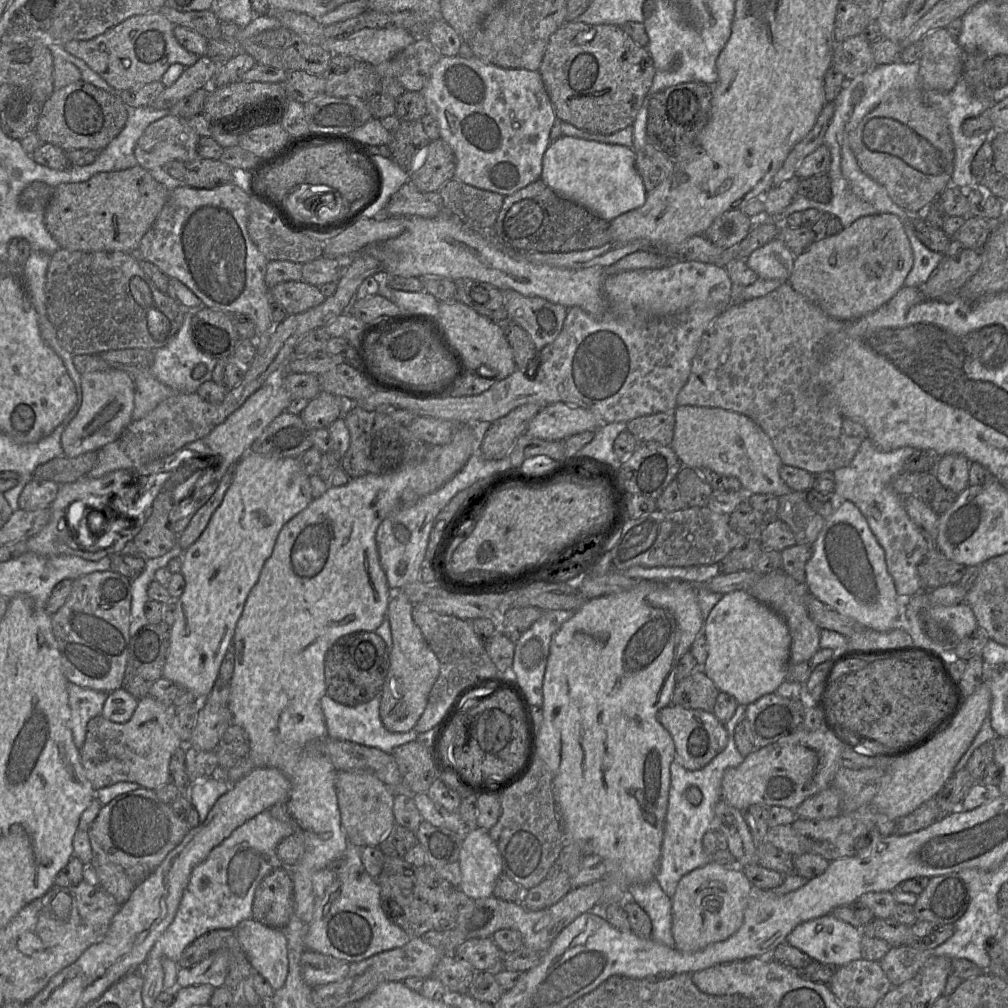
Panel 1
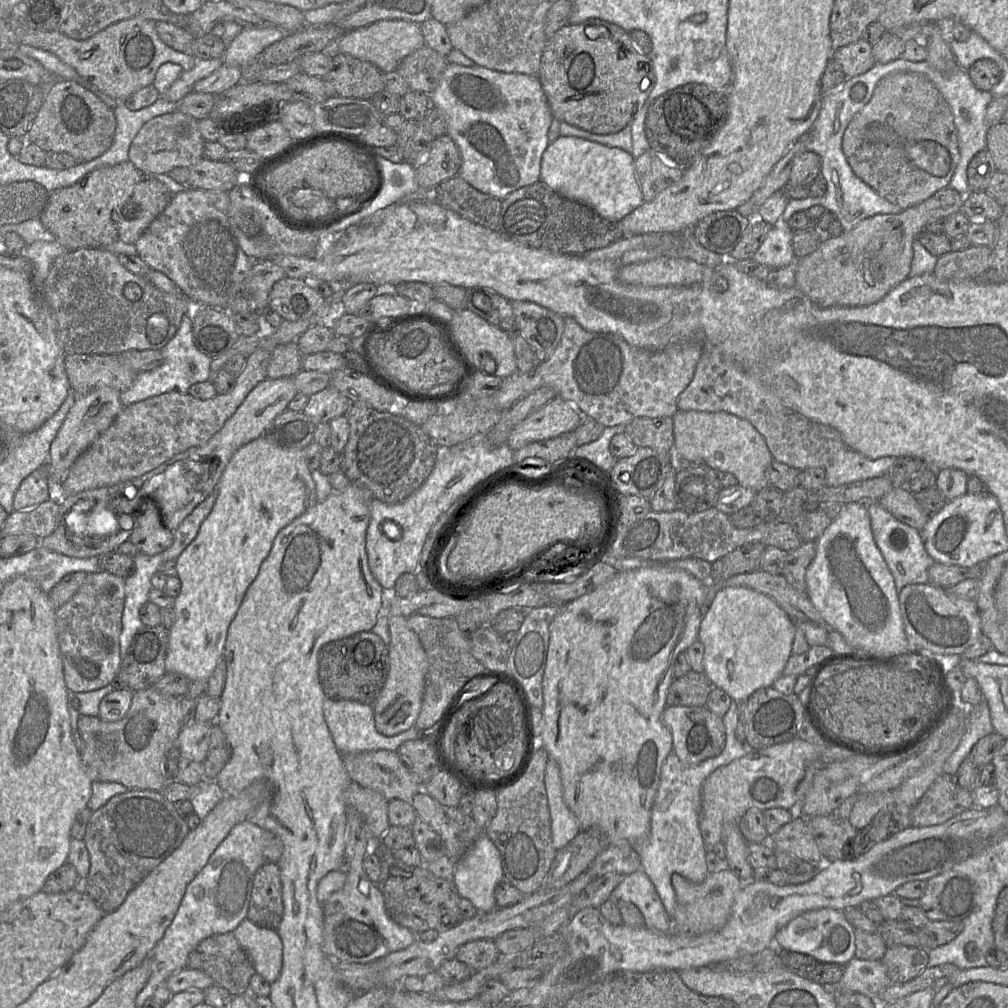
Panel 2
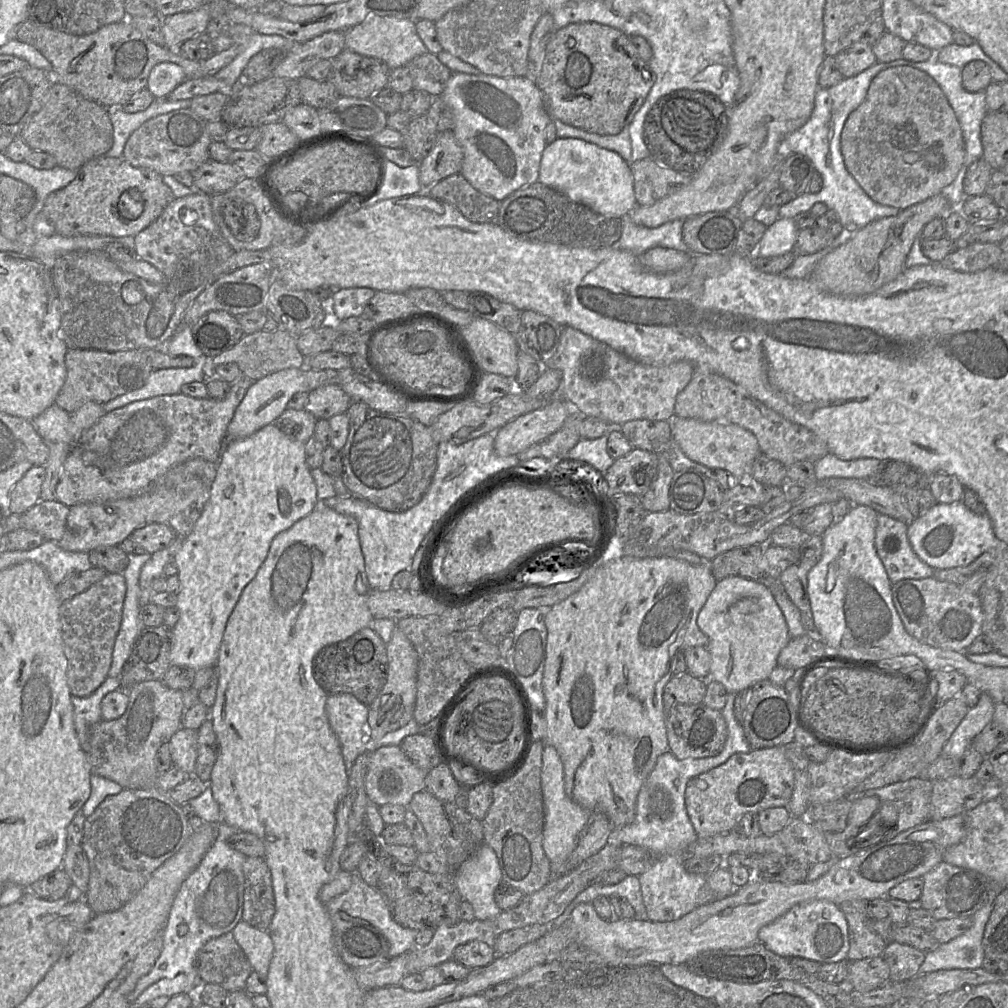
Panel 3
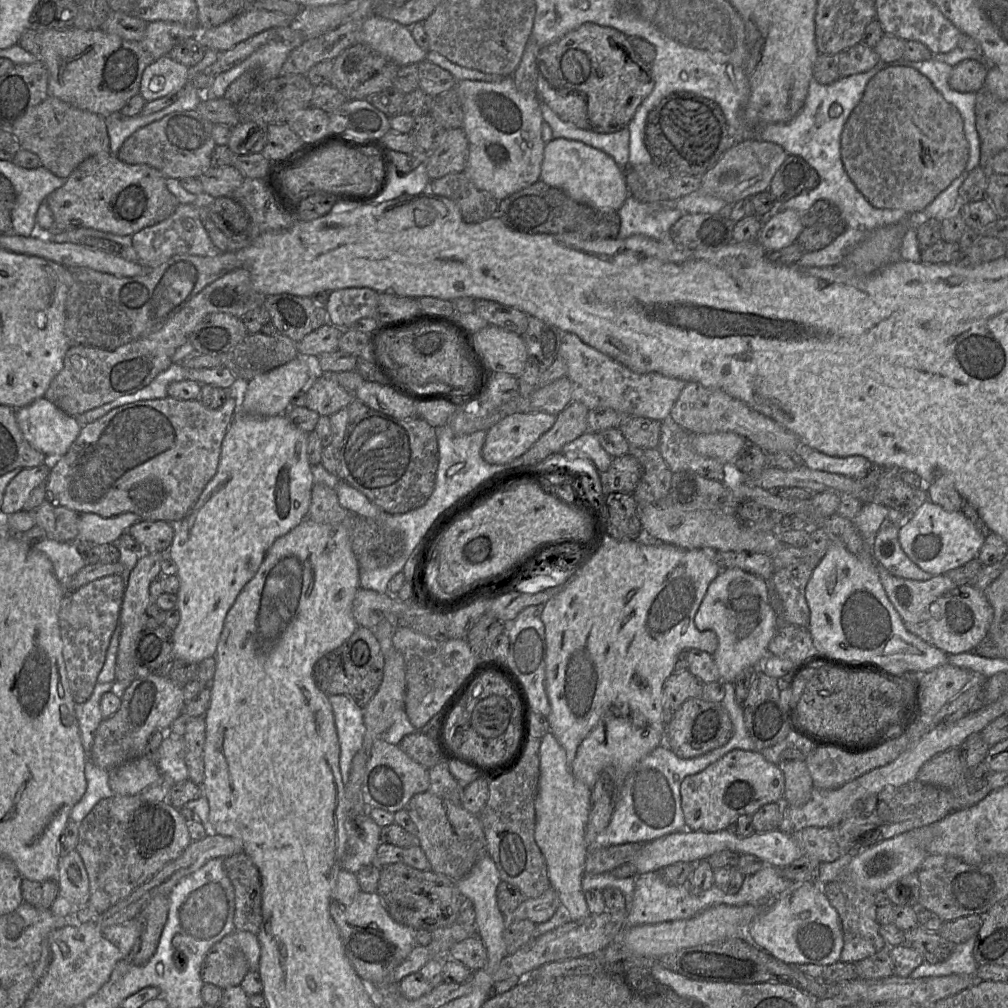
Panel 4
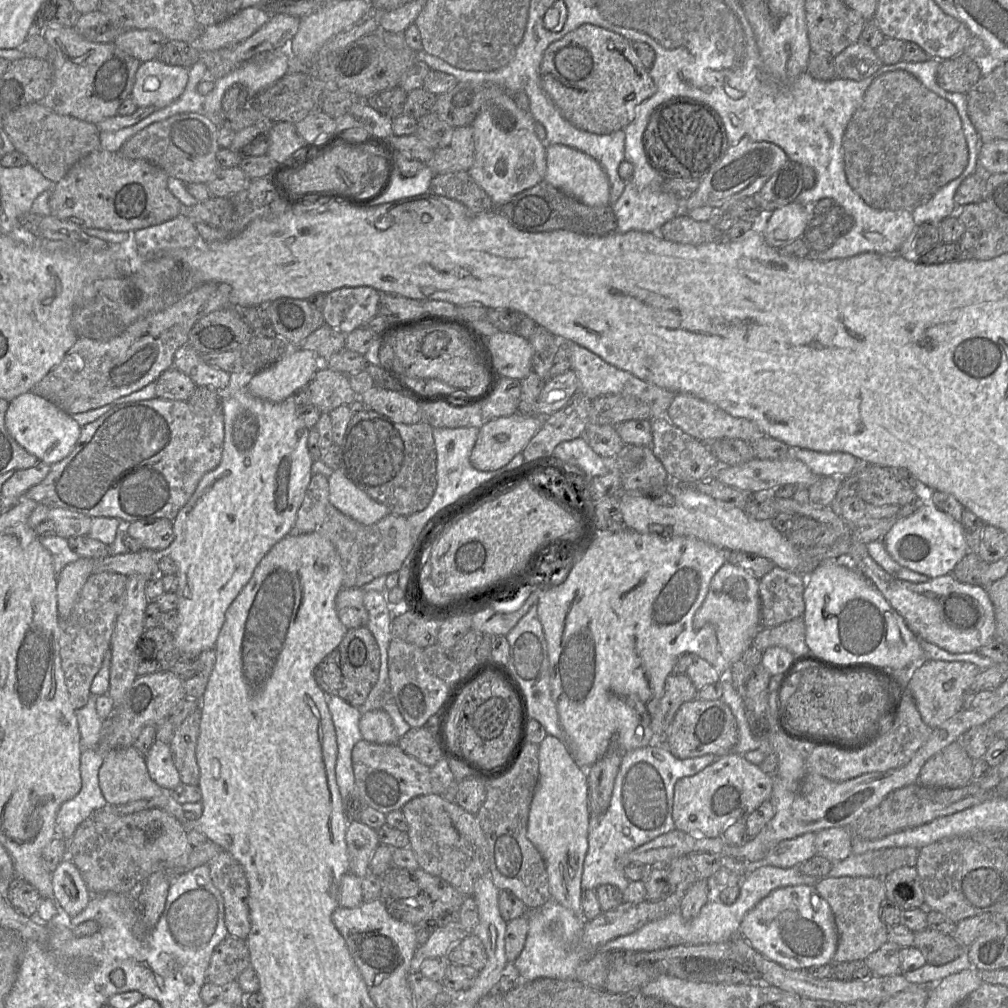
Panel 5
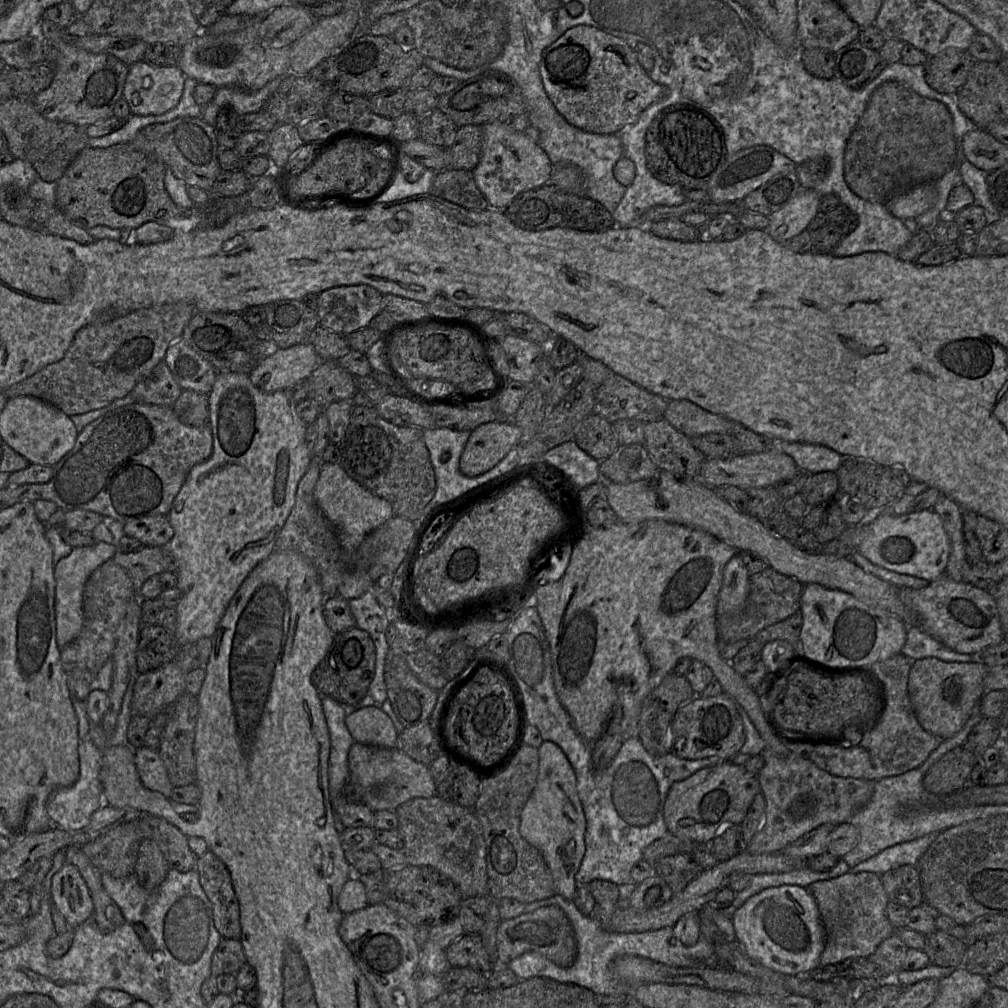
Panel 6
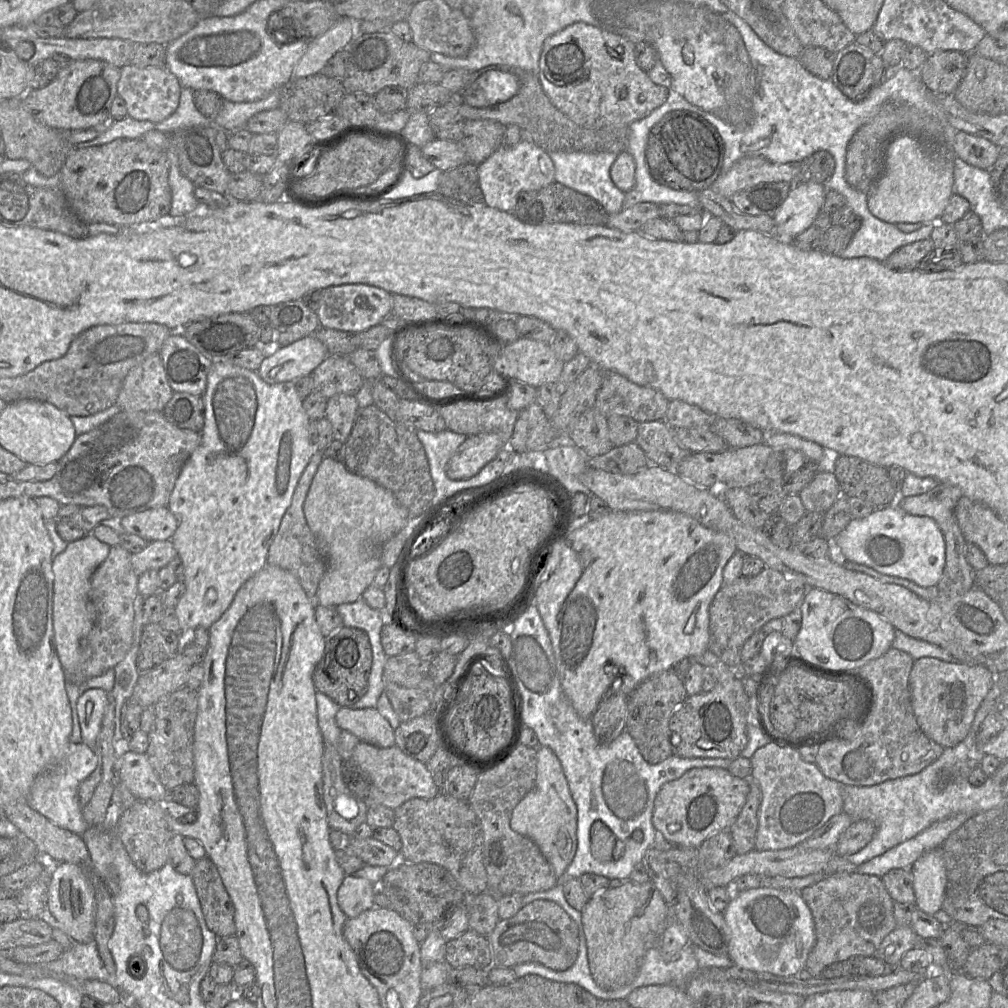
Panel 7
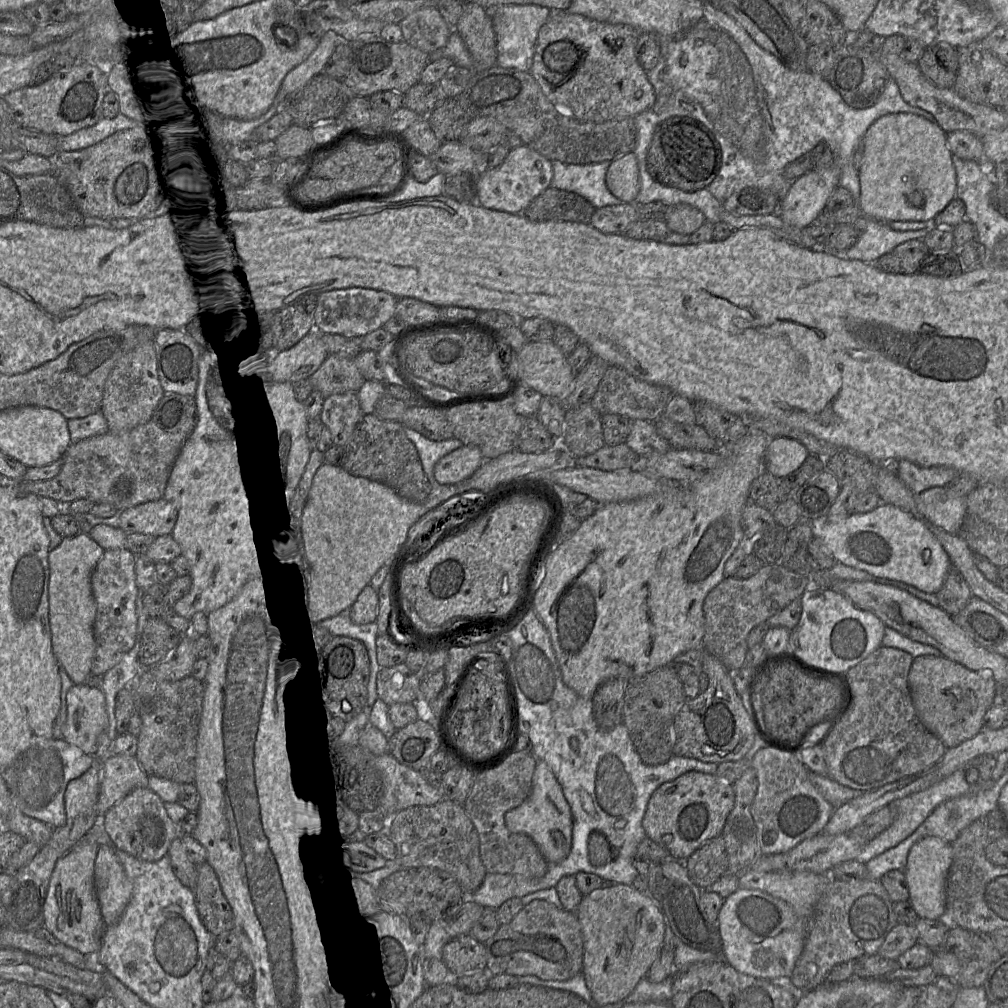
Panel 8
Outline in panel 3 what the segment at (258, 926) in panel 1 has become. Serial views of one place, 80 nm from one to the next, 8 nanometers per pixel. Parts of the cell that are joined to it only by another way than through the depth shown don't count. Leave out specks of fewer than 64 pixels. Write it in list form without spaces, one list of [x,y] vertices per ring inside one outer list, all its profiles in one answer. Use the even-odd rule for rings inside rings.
[[[241,920],[232,933],[244,951],[253,971],[267,976],[274,952],[273,941],[268,931],[254,928]]]

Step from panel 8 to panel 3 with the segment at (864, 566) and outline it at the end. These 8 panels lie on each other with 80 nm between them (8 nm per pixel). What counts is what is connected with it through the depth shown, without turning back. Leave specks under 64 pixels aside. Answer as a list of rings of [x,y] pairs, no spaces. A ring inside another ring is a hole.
[[[962,501],[950,504],[937,503],[924,515],[915,518],[908,525],[907,536],[916,555],[935,570],[967,566],[983,552],[1002,544],[994,534],[989,516],[972,512]]]

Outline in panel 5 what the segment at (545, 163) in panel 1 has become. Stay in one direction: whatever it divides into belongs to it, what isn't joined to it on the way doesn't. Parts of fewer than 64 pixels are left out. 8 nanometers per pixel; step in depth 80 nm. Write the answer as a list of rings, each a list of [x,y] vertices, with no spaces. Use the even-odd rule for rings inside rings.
[[[551,144],[546,147],[546,174],[544,180],[562,192],[589,206],[607,206],[610,200],[610,183],[599,162],[577,149]]]

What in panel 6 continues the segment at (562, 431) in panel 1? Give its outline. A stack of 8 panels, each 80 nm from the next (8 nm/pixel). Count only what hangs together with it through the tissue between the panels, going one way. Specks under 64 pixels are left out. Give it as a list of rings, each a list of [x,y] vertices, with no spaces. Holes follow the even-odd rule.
[[[513,421],[478,426],[471,432],[461,454],[460,472],[469,478],[488,472],[521,443],[521,436],[521,428]]]

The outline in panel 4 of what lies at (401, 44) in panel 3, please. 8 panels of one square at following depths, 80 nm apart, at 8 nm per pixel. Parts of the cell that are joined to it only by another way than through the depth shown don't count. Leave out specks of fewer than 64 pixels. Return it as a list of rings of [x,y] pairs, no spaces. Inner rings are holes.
[[[378,15],[364,19],[358,42],[370,46],[399,67],[426,59],[427,52],[418,46],[410,27]]]

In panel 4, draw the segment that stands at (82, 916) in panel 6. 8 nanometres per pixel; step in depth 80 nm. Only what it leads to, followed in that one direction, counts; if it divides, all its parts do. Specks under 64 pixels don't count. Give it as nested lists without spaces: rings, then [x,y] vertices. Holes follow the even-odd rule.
[[[73,850],[60,856],[58,862],[59,895],[73,906],[84,907],[90,898],[89,877],[80,854]]]

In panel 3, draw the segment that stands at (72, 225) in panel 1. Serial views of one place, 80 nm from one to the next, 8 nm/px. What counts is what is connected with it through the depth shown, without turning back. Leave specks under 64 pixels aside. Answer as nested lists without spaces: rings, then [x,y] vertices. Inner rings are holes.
[[[99,156],[78,169],[75,179],[49,194],[42,212],[57,234],[134,237],[153,223],[175,199],[154,170],[133,167],[123,157]]]

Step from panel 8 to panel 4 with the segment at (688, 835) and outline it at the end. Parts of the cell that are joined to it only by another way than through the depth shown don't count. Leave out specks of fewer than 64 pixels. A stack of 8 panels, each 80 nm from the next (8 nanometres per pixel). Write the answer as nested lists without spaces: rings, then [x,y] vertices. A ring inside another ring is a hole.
[[[732,750],[681,782],[681,808],[686,829],[705,832],[727,829],[740,815],[752,815],[765,804],[784,800],[784,787],[782,770],[767,761],[760,751]]]

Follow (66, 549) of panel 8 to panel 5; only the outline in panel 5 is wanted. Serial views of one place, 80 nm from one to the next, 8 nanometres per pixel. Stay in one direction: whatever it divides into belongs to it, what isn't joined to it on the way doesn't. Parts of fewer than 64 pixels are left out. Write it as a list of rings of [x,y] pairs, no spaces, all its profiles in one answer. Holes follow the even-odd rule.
[[[80,557],[57,575],[57,610],[61,622],[70,616],[83,585],[93,573],[94,561]]]

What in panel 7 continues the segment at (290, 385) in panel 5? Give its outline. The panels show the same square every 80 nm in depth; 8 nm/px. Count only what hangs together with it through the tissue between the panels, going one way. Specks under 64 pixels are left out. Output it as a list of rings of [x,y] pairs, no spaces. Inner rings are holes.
[[[308,335],[266,356],[257,373],[269,384],[295,381],[310,375],[327,355],[325,345],[315,335]]]

